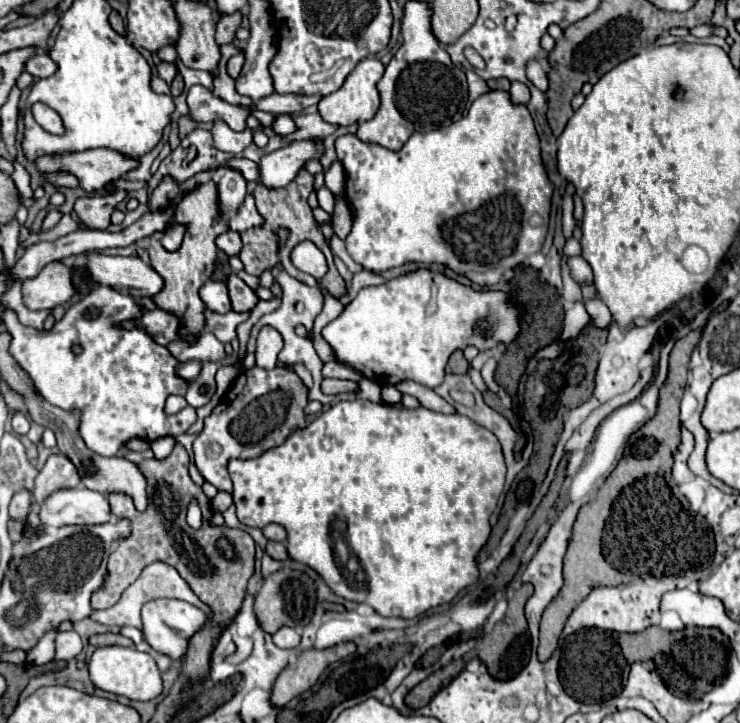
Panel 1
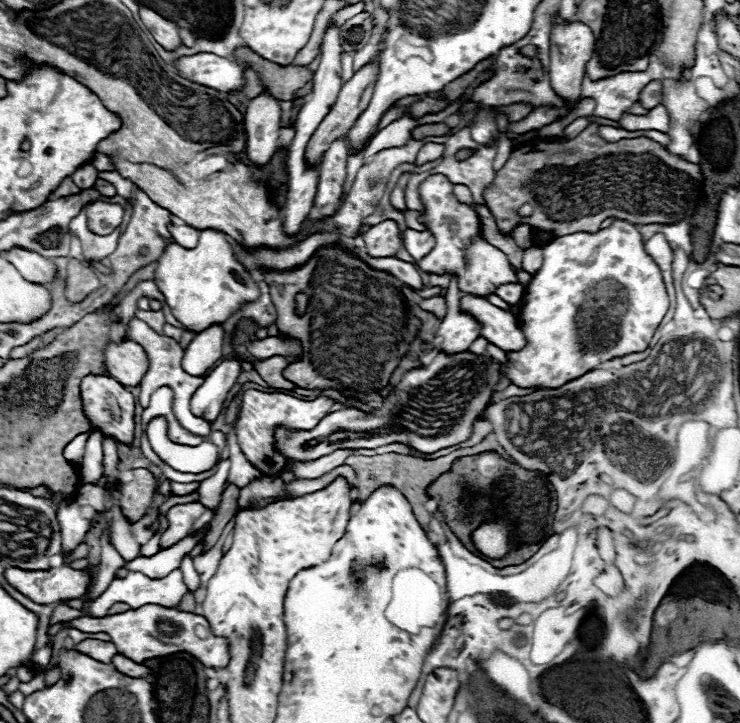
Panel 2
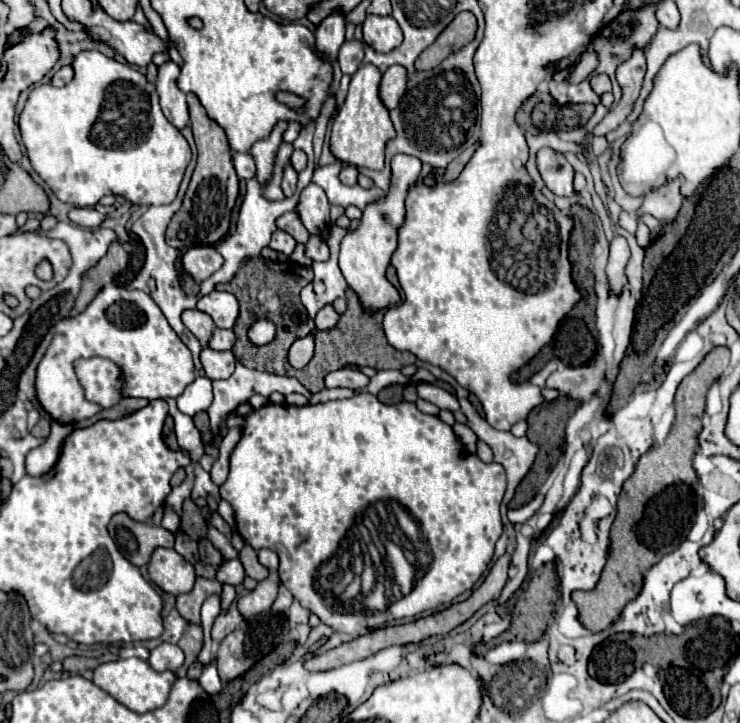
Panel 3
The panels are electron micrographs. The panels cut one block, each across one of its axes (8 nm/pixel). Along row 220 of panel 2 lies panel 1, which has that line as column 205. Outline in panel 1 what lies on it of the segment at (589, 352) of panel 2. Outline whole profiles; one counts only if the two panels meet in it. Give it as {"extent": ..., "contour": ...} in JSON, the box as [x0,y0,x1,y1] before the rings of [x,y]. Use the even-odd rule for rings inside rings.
{"extent":[142,598,210,660],"contour":[[[158,598],[152,600],[148,604],[144,604],[142,608],[142,632],[146,642],[158,650],[164,652],[166,656],[170,656],[172,660],[178,660],[186,654],[188,650],[188,640],[204,626],[210,624],[210,616],[206,616],[202,610],[198,610],[196,606],[182,602],[182,600],[172,600],[172,598]]]}

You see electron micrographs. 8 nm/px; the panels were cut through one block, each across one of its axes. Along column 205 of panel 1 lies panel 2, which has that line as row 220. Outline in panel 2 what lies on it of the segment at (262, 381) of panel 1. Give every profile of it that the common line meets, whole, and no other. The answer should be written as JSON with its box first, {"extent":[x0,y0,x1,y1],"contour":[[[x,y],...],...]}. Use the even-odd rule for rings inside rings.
{"extent":[420,174,518,296],"contour":[[[436,174],[430,176],[422,186],[420,186],[422,202],[426,206],[426,212],[422,212],[420,220],[428,224],[428,230],[436,238],[434,250],[422,258],[420,270],[422,272],[434,272],[434,274],[458,274],[458,284],[460,290],[466,294],[476,294],[476,296],[488,296],[492,294],[500,284],[514,284],[518,282],[518,276],[508,262],[506,254],[498,250],[496,246],[488,244],[480,234],[478,234],[478,214],[456,200],[452,194],[452,182],[448,182],[446,176]]]}

